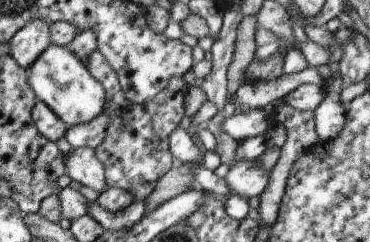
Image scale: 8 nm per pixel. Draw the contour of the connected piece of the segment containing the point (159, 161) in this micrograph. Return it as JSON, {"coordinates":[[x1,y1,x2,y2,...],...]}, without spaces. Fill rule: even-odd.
{"coordinates":[[99,51,91,52,83,64,104,88,106,98,103,111,110,112,109,130,106,130,101,144,93,149,97,160,103,165,106,186,128,192,133,201,143,201,155,188,156,180,170,169,173,156,168,147,168,138,183,118,183,97,187,92,187,84,182,77,172,76,158,95,138,105,123,96,115,71]]}

